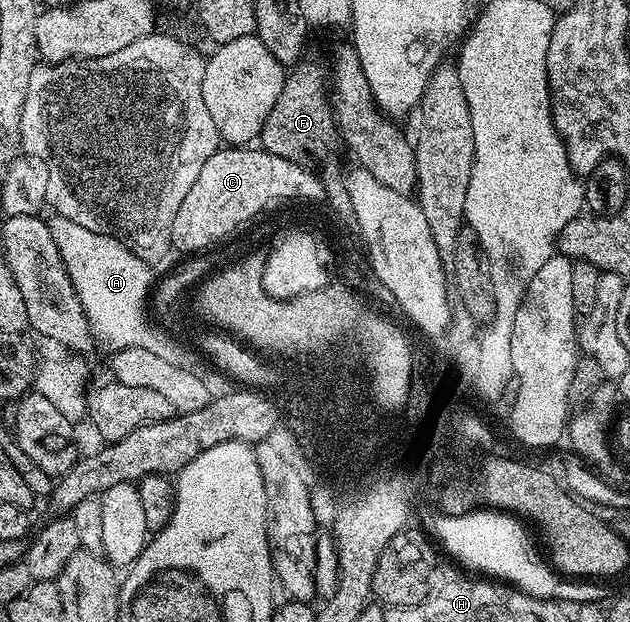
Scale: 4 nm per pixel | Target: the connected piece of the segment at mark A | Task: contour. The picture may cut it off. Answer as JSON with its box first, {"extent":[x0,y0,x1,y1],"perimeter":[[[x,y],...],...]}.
{"extent":[48,216,170,356],"perimeter":[[[54,216],[48,224],[92,332],[117,349],[134,345],[166,356],[170,338],[152,320],[145,321],[147,302],[155,285],[150,262],[139,259],[119,239],[87,231],[87,227],[66,217]]]}

